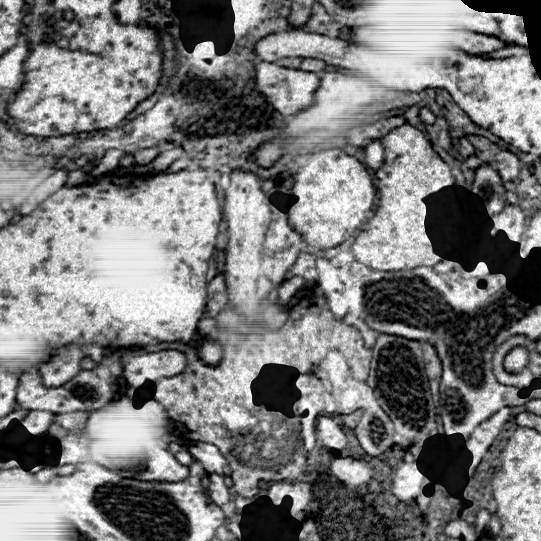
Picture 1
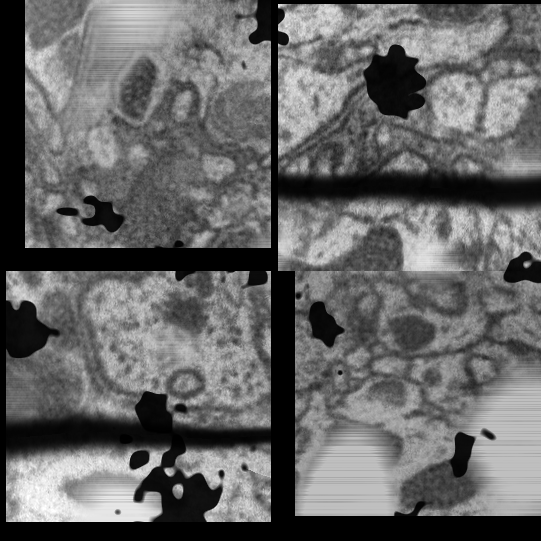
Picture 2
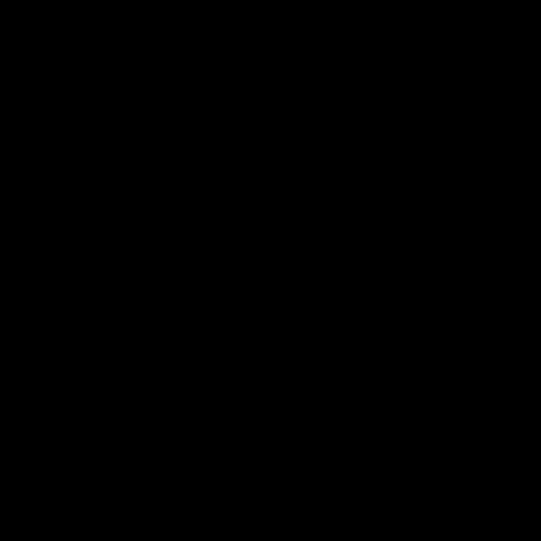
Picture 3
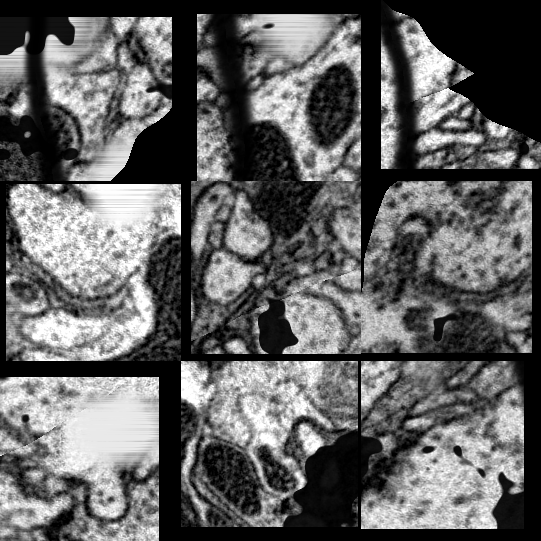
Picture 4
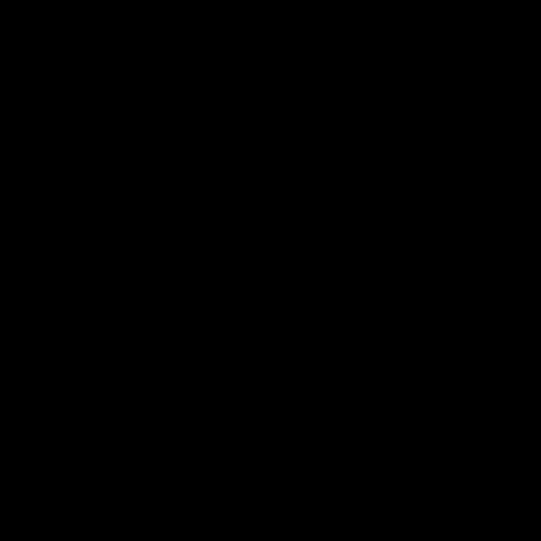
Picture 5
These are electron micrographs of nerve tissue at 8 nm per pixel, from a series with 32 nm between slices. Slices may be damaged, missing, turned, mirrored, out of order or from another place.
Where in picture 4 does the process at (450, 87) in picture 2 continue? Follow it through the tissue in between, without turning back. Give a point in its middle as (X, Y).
(227, 276)

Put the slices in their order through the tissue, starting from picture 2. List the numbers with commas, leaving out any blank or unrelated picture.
2, 4, 1

